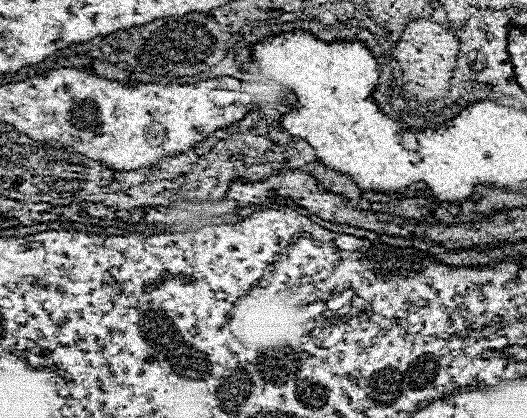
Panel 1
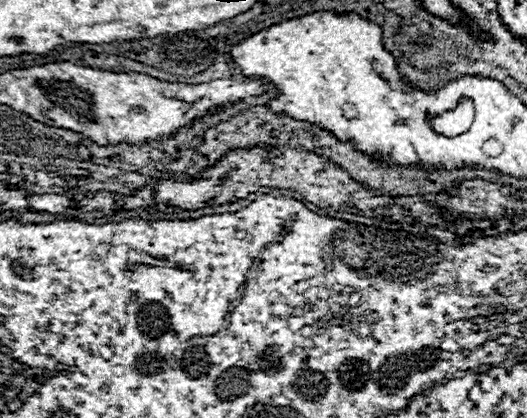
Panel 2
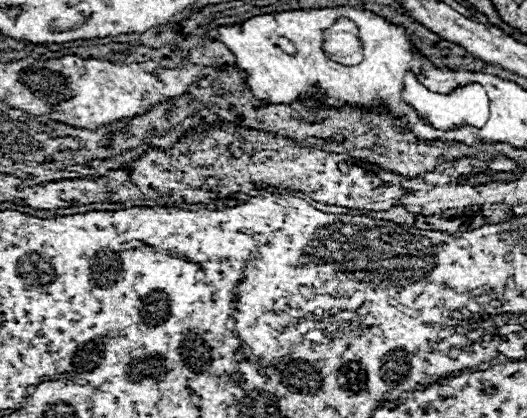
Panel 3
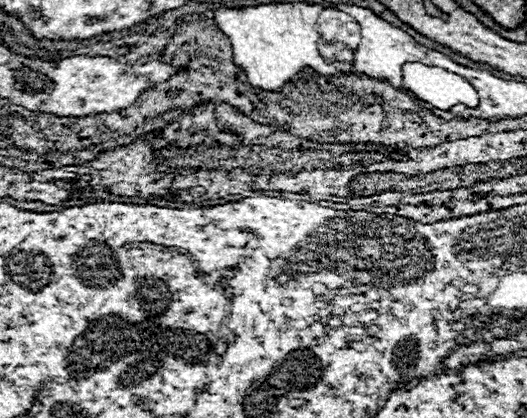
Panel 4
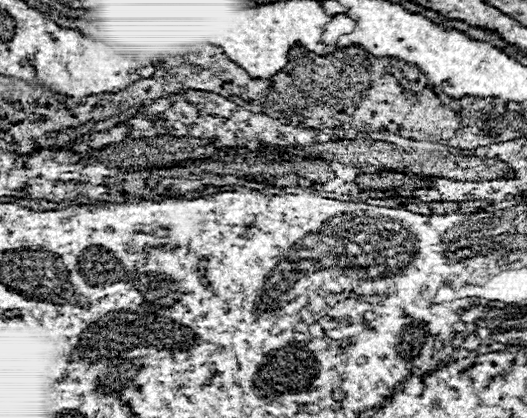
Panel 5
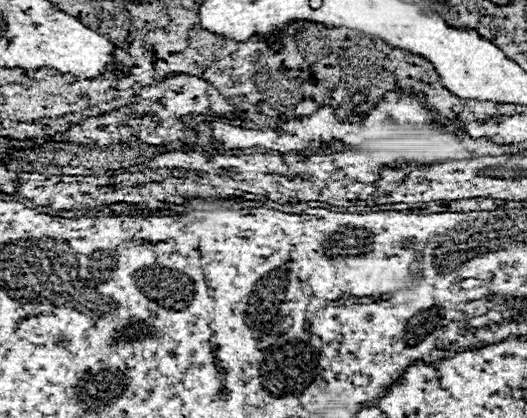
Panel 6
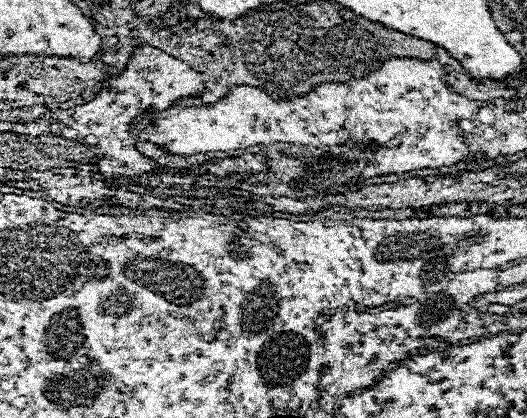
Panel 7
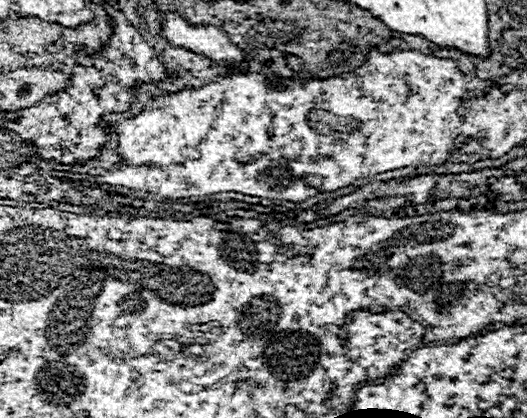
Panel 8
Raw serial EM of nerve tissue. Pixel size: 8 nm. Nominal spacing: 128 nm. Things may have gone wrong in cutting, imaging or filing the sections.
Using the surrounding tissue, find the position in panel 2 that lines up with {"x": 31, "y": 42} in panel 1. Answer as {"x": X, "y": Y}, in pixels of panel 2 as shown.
{"x": 25, "y": 39}

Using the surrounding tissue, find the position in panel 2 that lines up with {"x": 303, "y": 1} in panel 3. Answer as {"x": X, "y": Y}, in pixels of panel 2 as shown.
{"x": 300, "y": 1}

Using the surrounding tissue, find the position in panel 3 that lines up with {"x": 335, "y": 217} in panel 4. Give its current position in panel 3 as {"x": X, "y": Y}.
{"x": 332, "y": 217}

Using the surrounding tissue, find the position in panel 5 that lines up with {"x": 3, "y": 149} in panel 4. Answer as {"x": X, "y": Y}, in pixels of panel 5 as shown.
{"x": 0, "y": 148}

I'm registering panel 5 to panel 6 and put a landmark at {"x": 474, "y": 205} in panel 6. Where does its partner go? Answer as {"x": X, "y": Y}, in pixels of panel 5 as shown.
{"x": 474, "y": 203}

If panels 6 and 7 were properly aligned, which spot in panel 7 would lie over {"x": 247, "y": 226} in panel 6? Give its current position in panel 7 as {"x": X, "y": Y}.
{"x": 251, "y": 226}

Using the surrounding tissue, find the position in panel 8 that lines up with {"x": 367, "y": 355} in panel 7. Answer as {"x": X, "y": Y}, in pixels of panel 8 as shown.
{"x": 378, "y": 352}

